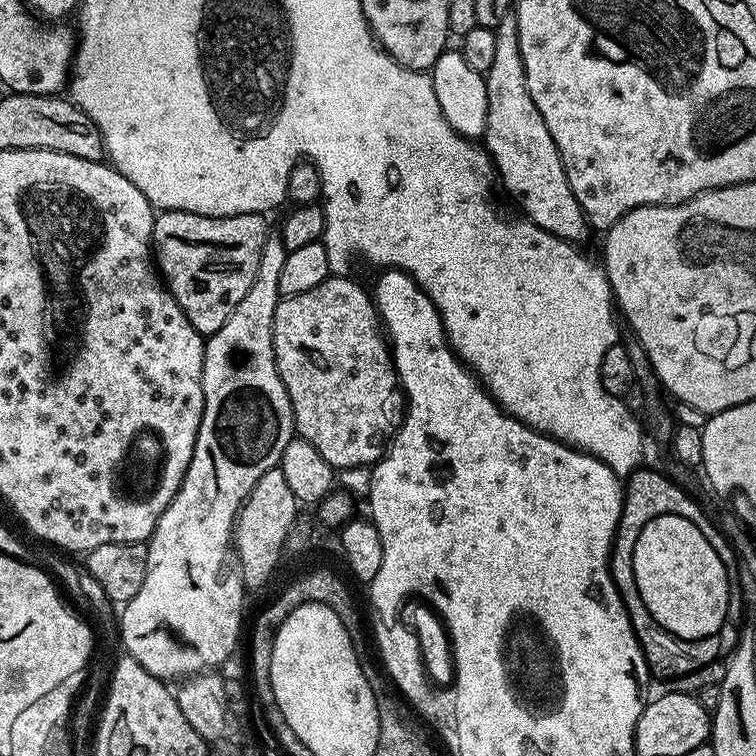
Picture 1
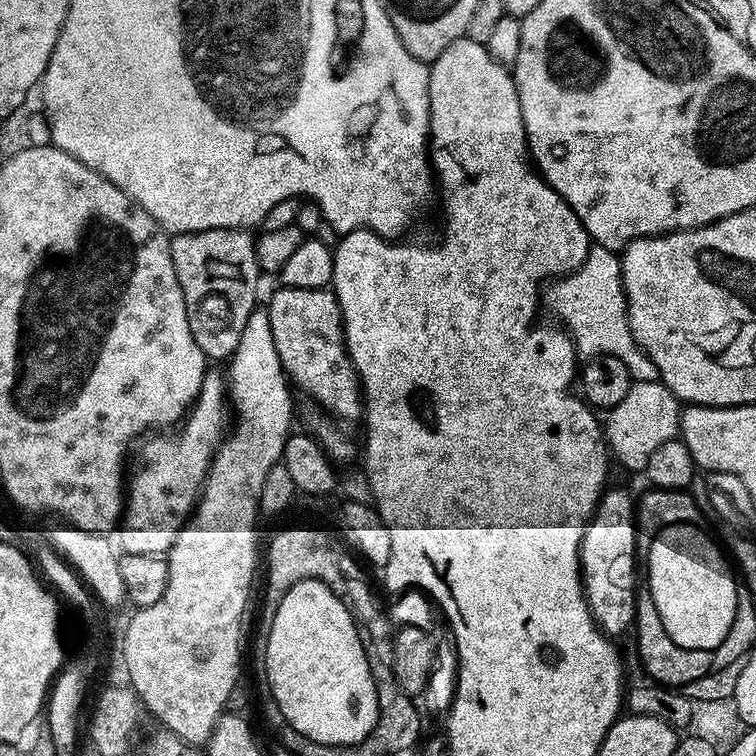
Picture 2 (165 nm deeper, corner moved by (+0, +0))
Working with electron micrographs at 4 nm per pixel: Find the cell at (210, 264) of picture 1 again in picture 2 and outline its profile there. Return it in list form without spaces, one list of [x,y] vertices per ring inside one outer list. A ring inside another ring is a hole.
[[[215,228],[214,230],[202,230],[201,232],[177,232],[171,237],[171,242],[170,258],[174,262],[174,270],[178,274],[178,286],[182,286],[182,298],[186,298],[186,314],[190,318],[190,334],[194,334],[194,342],[198,342],[198,350],[202,350],[202,354],[209,361],[227,361],[232,357],[234,350],[238,346],[238,338],[242,338],[242,326],[246,326],[250,314],[257,311],[258,308],[258,304],[256,304],[256,287],[260,284],[262,273],[256,257],[256,236],[251,231],[243,228]]]

